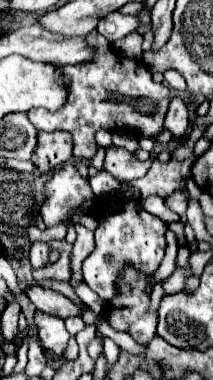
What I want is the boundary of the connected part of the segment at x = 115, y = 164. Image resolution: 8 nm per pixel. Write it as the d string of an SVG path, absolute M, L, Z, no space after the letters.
M112 145L106 149L106 159L102 163L102 169L108 171L120 183L128 183L148 173L150 159L140 163L133 153Z

